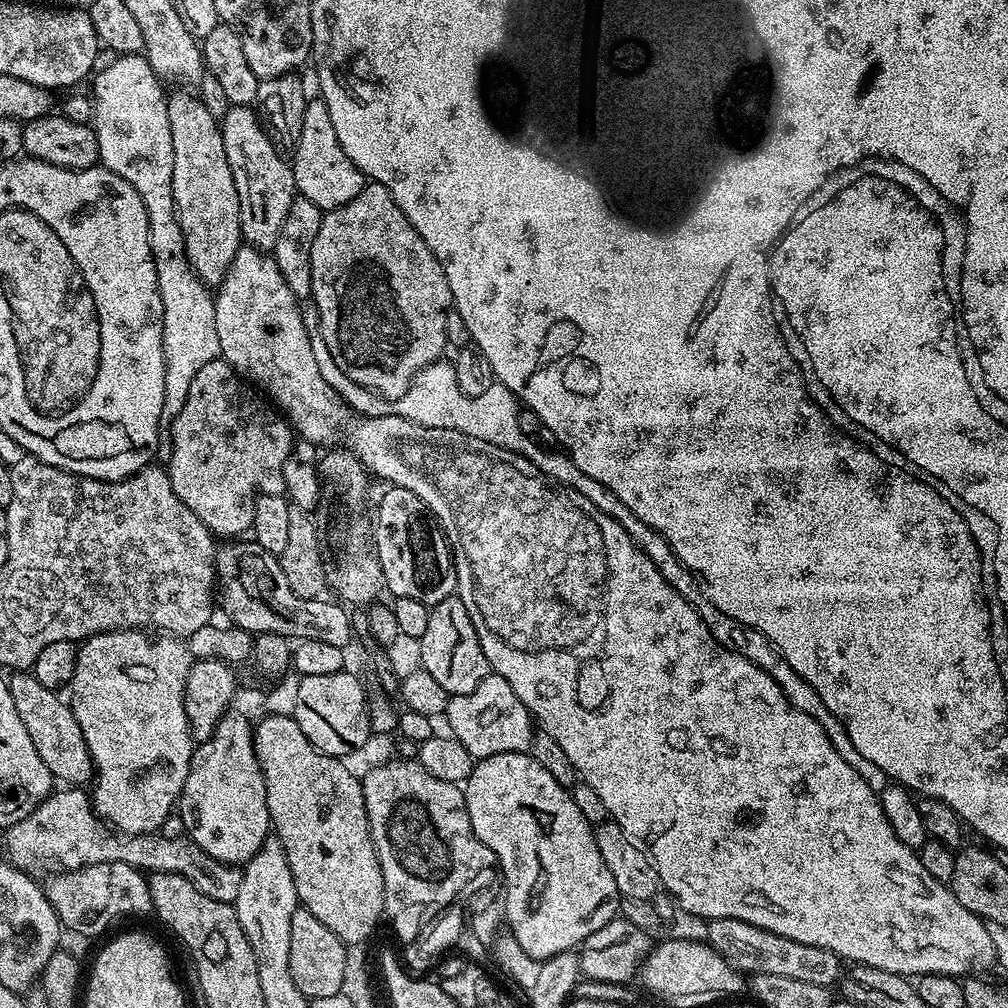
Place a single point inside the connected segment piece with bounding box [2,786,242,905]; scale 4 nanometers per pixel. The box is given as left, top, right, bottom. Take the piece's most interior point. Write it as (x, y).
(64, 832)

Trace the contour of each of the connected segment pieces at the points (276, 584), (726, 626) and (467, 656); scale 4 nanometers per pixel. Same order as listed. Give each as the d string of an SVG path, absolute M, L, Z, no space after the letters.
M238 540L226 550L219 549L216 554L217 585L219 593L222 592L222 608L235 627L251 635L262 633L278 633L291 640L300 642L306 640L322 641L330 646L349 649L351 640L354 640L351 615L349 611L337 601L330 602L328 598L302 599L290 587L286 574L282 571L279 557L270 555L253 540Z
M323 342L314 343L314 358L318 361L318 370L322 370L322 378L326 378L326 382L330 382L330 386L337 394L361 416L387 416L391 413L393 416L406 418L410 422L421 424L427 428L445 428L446 430L458 430L462 434L470 434L470 438L490 442L490 446L502 446L502 450L508 450L526 458L538 471L546 474L548 479L556 481L557 484L565 484L567 488L573 488L578 494L582 494L582 498L590 498L590 502L594 502L594 506L598 506L598 510L602 510L602 514L614 518L614 522L618 522L624 527L626 534L630 534L632 541L646 553L650 562L654 562L654 566L658 566L658 574L662 574L662 578L666 578L666 582L670 582L670 586L674 586L674 590L678 590L678 594L682 594L682 598L686 598L686 602L690 602L690 606L694 606L694 610L698 610L706 630L710 630L710 634L718 643L726 646L726 650L734 650L738 654L742 654L742 658L746 658L762 670L766 670L766 674L770 674L770 678L774 678L774 682L778 682L782 694L786 694L786 698L791 704L798 706L798 710L802 710L802 714L810 714L810 718L814 718L824 727L834 750L838 750L838 754L842 754L842 758L846 758L846 762L850 762L850 766L854 766L854 770L858 770L858 774L862 774L862 779L866 781L866 786L870 786L870 790L879 794L881 790L888 787L890 781L887 774L878 770L878 766L874 766L874 762L868 761L863 754L858 754L858 749L854 746L854 742L850 742L842 722L838 722L838 718L834 714L830 714L826 702L822 702L822 698L818 698L814 686L810 686L810 682L806 682L796 673L794 666L790 666L790 662L786 662L786 658L782 658L780 651L762 633L753 628L744 627L734 618L730 618L730 614L722 614L722 610L718 610L718 606L714 606L714 602L710 602L708 593L704 591L696 573L691 572L677 558L670 542L666 542L666 538L662 538L662 534L658 534L656 530L646 526L646 522L642 522L642 518L638 518L638 514L634 514L634 510L630 510L630 506L622 503L605 484L594 482L594 478L590 478L590 474L582 474L582 470L578 470L572 459L563 451L534 446L534 442L530 442L530 438L526 438L526 434L522 434L522 426L518 426L521 405L518 403L516 395L510 390L506 390L506 386L497 382L490 386L490 390L478 394L478 398L469 398L466 394L462 394L462 390L458 390L455 367L449 361L447 364L447 359L441 358L435 364L428 364L413 378L406 394L391 401L381 398L378 393L371 392L368 388L358 386L358 382L346 378L346 374L342 374L342 370L338 370L338 362L334 362L329 348Z
M453 594L431 605L430 623L426 625L426 634L422 634L418 648L420 660L424 663L421 664L423 671L428 672L430 678L434 678L434 682L448 692L449 697L470 694L470 690L474 690L474 686L478 686L478 682L490 674L486 654L482 654L482 642L478 642L478 630L474 630L474 622L470 622L470 610L466 610L466 602L462 602L459 595Z

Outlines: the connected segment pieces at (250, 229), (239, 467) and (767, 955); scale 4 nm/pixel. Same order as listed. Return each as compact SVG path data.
M232 106L222 119L220 133L222 146L226 146L226 162L230 162L230 174L234 174L234 186L238 190L243 243L271 253L274 242L278 242L278 230L282 230L282 222L286 222L290 202L296 200L298 193L291 163L279 156L281 153L269 129L252 111L248 106Z
M223 358L206 362L206 366L194 374L194 382L190 382L190 394L186 394L182 410L171 417L170 424L172 453L168 456L166 471L174 492L178 498L182 498L182 502L186 502L186 506L190 506L190 510L194 510L194 514L198 514L213 537L243 537L254 522L256 499L260 495L278 496L284 492L284 467L294 447L292 425Z
M738 918L709 920L706 943L715 952L722 954L722 958L726 958L730 967L742 974L760 972L782 975L827 986L835 985L842 975L842 961L833 952L826 952L816 946L802 946L802 942L782 938L780 934L770 934L770 930L750 926L750 922L742 922Z

